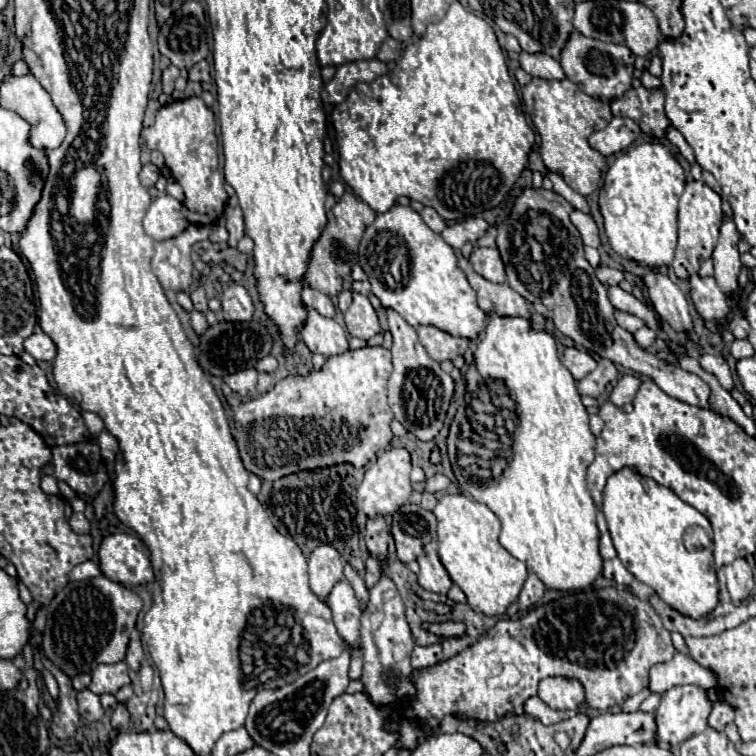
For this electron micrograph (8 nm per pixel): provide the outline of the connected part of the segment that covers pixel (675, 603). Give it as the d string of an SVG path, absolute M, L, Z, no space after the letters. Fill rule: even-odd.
M622 467L614 471L604 485L602 513L606 517L610 537L624 567L628 567L628 571L632 571L638 581L650 585L662 601L666 601L676 611L696 619L708 615L716 607L720 585L714 571L712 525L700 511L684 503L672 489L658 485L652 477L640 475L634 467Z

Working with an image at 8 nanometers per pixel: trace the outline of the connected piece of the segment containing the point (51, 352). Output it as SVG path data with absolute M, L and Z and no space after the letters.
M42 331L34 333L32 337L28 337L24 341L24 347L36 361L54 361L54 357L56 357L54 341L46 333L42 333Z

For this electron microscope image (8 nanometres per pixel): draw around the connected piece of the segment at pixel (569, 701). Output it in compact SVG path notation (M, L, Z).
M548 677L540 681L538 697L552 709L576 709L584 701L584 687L578 679Z

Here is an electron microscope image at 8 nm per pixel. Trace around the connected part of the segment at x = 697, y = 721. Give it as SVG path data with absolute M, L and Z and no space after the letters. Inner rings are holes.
M678 685L662 693L660 707L656 709L656 725L658 725L658 739L666 741L668 745L680 745L686 739L702 733L708 727L708 715L714 707L714 701L708 699L708 691L698 685Z

